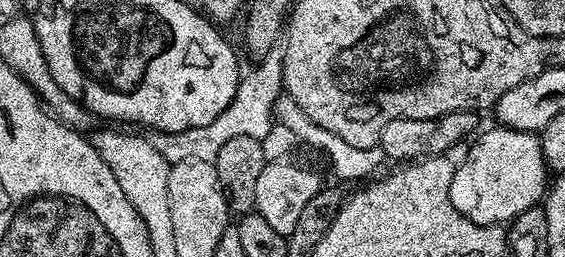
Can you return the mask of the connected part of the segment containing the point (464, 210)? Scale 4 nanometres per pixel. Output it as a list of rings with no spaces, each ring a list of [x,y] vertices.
[[[502,125],[496,129],[478,133],[472,139],[473,147],[466,152],[461,166],[459,162],[454,169],[449,189],[455,209],[481,226],[510,223],[527,208],[538,205],[547,193],[547,167],[540,137]]]

